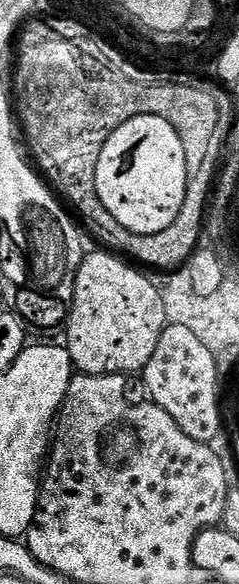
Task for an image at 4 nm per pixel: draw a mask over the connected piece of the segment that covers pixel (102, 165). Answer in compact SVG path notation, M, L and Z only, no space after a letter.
M135 115L114 129L102 149L102 157L98 157L96 184L102 205L130 233L153 235L174 225L188 188L186 149L182 149L174 125L162 117Z

